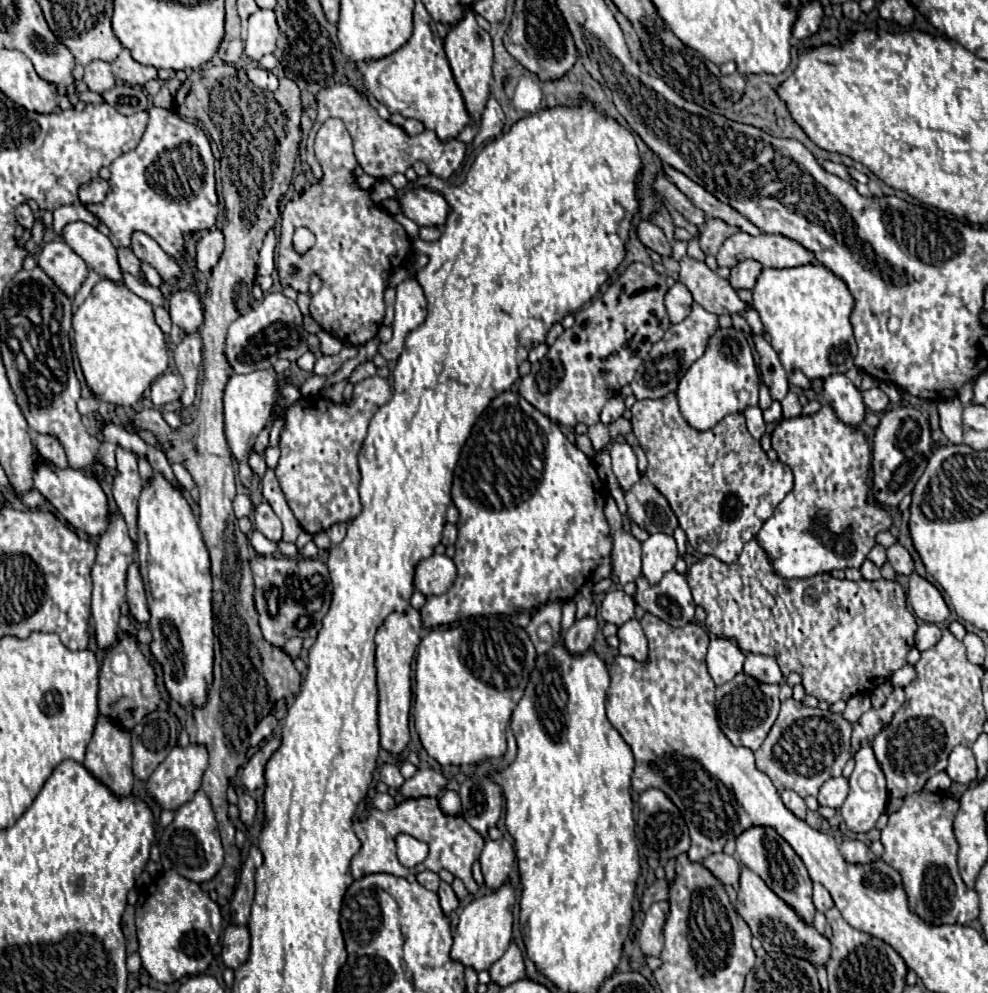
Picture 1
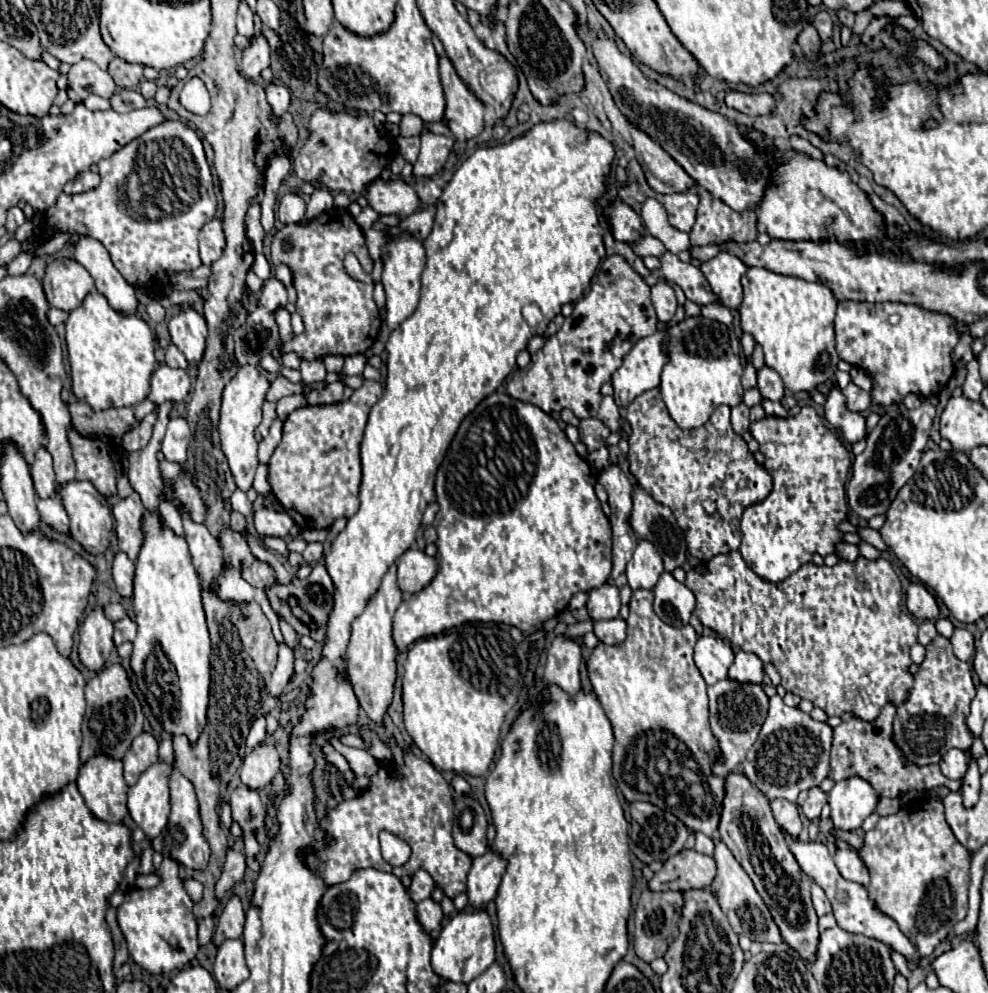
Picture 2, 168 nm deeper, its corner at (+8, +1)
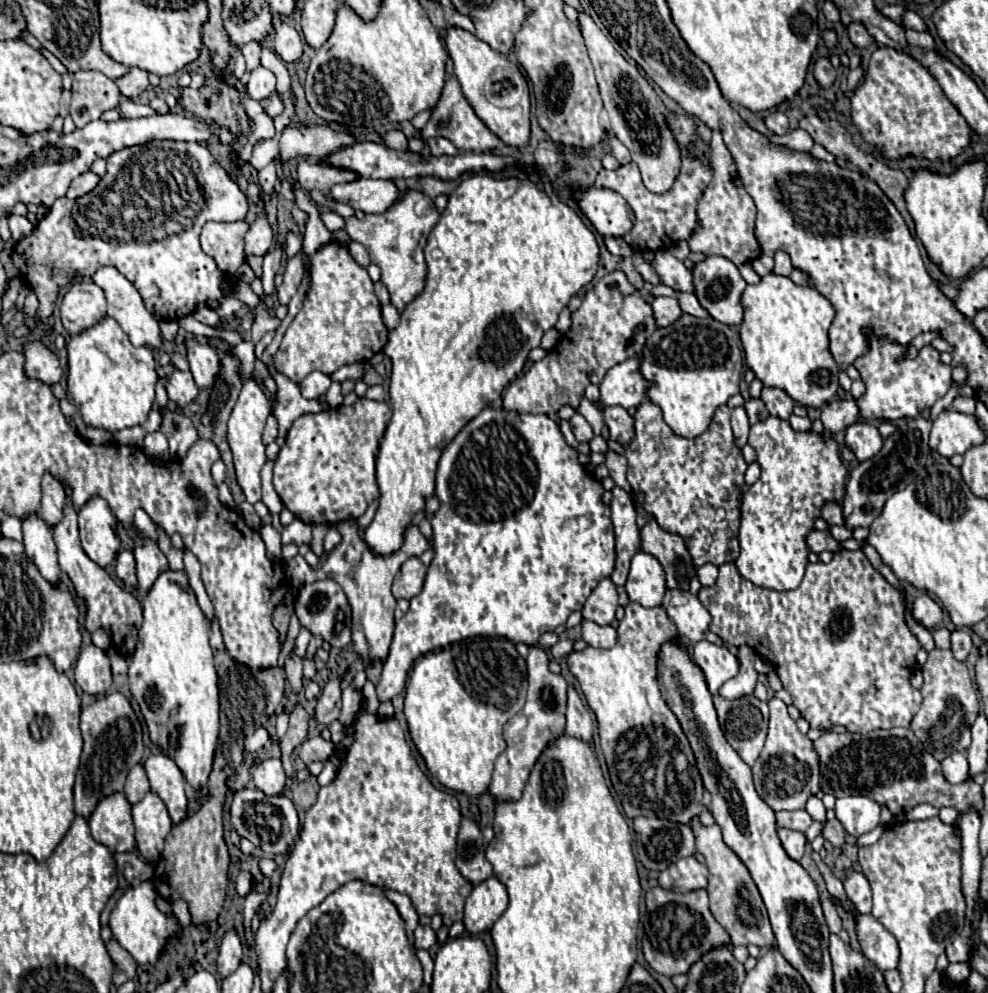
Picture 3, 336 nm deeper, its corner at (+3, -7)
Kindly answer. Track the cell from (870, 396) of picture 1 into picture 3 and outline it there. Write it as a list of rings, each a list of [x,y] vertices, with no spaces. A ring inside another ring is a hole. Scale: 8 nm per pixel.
[[[838,399],[829,402],[822,408],[820,420],[823,422],[824,430],[827,432],[839,432],[843,428],[855,423],[859,418],[856,401],[850,399]]]

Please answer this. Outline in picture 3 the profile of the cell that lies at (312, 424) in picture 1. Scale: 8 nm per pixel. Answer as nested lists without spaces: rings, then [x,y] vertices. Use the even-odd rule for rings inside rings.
[[[359,398],[351,406],[329,408],[319,414],[303,414],[301,418],[297,418],[287,434],[285,446],[281,448],[273,470],[273,484],[285,508],[289,508],[295,518],[307,524],[337,524],[343,520],[359,518],[367,510],[367,506],[375,498],[379,498],[375,458],[381,434],[385,434],[385,426],[389,424],[389,414],[391,408],[385,402]]]

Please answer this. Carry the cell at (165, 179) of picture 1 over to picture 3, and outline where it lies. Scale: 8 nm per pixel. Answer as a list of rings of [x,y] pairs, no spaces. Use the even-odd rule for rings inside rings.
[[[151,142],[147,144],[147,154],[155,162],[137,164],[133,158],[129,158],[129,150],[123,148],[119,152],[113,152],[107,158],[107,172],[101,176],[101,182],[97,188],[93,188],[89,194],[77,198],[73,204],[69,198],[57,198],[45,218],[37,222],[33,234],[25,236],[21,242],[15,244],[11,252],[11,264],[17,270],[19,280],[23,280],[39,298],[39,308],[35,318],[47,328],[47,332],[53,330],[53,310],[55,300],[59,296],[59,290],[65,288],[75,278],[91,278],[99,266],[115,266],[141,294],[145,308],[157,318],[157,320],[179,320],[187,314],[193,314],[195,308],[207,306],[211,310],[219,308],[219,300],[225,296],[225,274],[219,270],[219,266],[209,258],[201,246],[199,246],[199,232],[201,226],[209,220],[217,222],[237,222],[245,220],[247,216],[247,198],[241,192],[239,184],[225,172],[221,164],[211,156],[211,152],[199,144],[199,142]],[[141,166],[163,166],[175,182],[175,188],[167,186],[167,192],[161,192],[155,184],[153,190],[149,188],[147,194],[139,194],[137,186],[133,186],[133,180],[147,178],[147,174],[133,172],[133,168]],[[117,180],[125,180],[125,188],[129,192],[133,206],[119,206],[119,198],[115,196],[115,184]]]

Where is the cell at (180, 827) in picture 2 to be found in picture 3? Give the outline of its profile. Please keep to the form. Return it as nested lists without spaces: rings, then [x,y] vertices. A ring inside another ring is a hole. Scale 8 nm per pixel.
[[[151,754],[143,762],[143,768],[147,772],[151,792],[157,794],[165,802],[173,824],[179,824],[187,812],[185,778],[183,778],[181,770],[165,754]]]

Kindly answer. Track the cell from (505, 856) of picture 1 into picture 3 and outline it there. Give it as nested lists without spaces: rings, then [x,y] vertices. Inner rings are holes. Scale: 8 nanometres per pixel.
[[[489,878],[477,884],[465,902],[465,930],[473,936],[487,932],[495,924],[495,920],[505,912],[507,904],[507,890],[497,878]]]

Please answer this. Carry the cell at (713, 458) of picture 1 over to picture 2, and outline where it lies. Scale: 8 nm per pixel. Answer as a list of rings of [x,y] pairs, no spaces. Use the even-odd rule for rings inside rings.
[[[652,388],[640,396],[636,396],[628,408],[626,408],[626,420],[632,426],[632,434],[628,438],[630,452],[630,472],[636,476],[638,484],[660,504],[668,506],[678,526],[682,528],[688,544],[688,552],[696,556],[700,562],[708,562],[712,556],[728,554],[732,550],[738,550],[742,532],[740,532],[740,518],[748,506],[754,506],[756,502],[764,502],[768,494],[772,492],[772,474],[766,466],[758,464],[748,450],[744,438],[732,430],[730,424],[730,408],[718,406],[710,420],[692,430],[682,430],[672,422],[662,398],[660,390]]]

